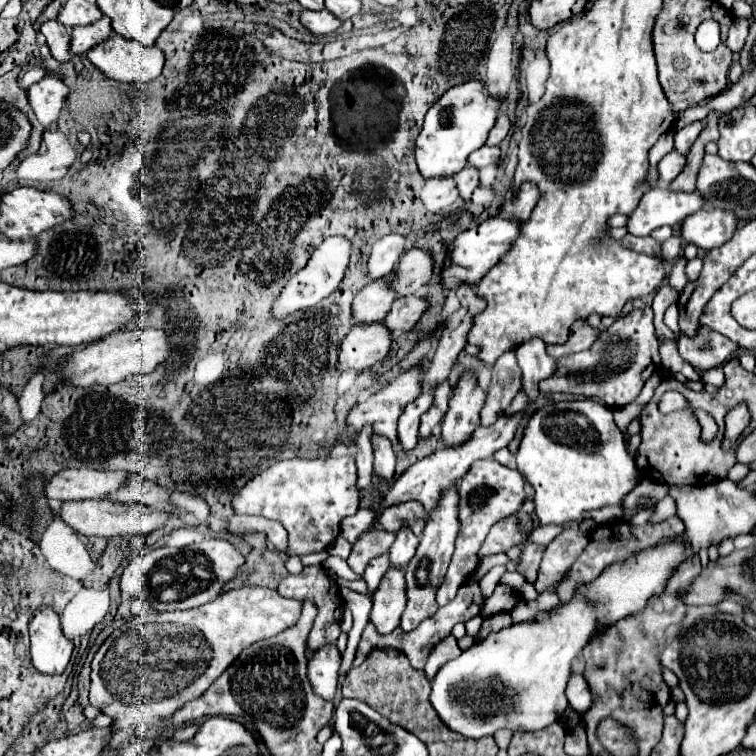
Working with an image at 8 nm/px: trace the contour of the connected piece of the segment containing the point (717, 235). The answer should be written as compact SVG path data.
M702 208L700 212L684 220L682 238L708 252L728 242L728 238L732 238L732 234L736 232L736 228L738 228L738 218L734 212L720 208Z

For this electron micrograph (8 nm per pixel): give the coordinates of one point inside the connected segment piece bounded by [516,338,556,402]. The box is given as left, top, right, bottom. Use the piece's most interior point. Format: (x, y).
(534, 362)

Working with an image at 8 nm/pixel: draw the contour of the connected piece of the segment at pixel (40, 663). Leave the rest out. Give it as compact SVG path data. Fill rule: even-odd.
M40 608L30 622L32 664L42 674L62 674L72 656L72 644L60 628L60 618L52 608Z

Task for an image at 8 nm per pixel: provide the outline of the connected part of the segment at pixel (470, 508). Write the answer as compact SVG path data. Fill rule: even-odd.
M488 458L488 460L478 460L472 464L472 468L460 478L460 484L456 484L458 490L458 520L460 520L460 532L456 538L456 550L450 562L450 568L444 576L442 586L436 592L436 602L438 606L448 604L450 600L456 598L458 588L476 572L478 568L478 550L482 542L486 540L490 528L506 518L516 514L524 500L526 500L526 490L524 490L524 478L520 476L518 470L510 470L502 466L500 462Z

